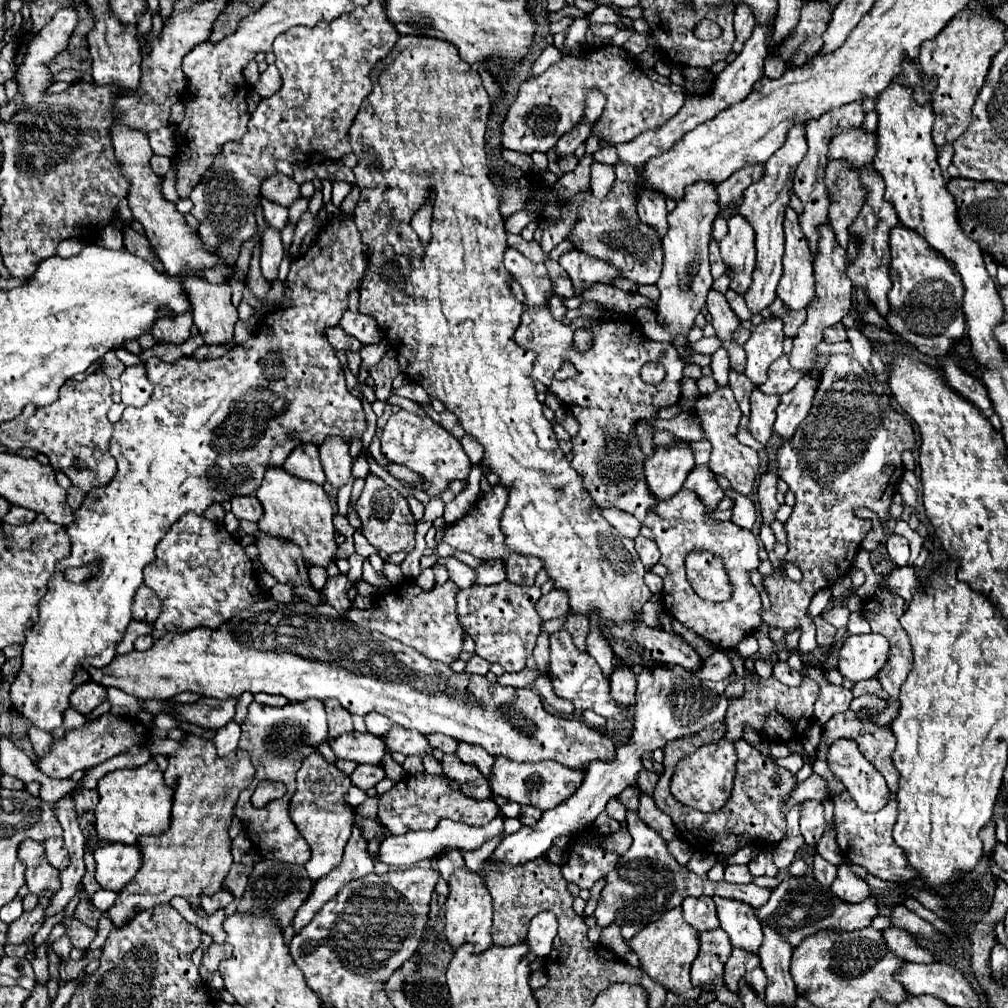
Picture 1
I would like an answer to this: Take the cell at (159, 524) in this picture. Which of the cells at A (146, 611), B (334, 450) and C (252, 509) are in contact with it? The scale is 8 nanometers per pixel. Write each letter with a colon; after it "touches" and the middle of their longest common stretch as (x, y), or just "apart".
A: touches (132, 601)
B: touches (334, 435)
C: touches (242, 495)

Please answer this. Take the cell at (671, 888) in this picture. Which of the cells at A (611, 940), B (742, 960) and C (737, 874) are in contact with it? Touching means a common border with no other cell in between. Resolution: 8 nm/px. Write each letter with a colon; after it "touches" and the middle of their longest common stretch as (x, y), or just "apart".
A: touches (612, 924)
B: apart
C: touches (737, 883)

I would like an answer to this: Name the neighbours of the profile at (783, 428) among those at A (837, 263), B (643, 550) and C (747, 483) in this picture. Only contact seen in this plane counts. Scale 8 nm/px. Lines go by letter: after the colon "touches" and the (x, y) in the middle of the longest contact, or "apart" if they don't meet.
A: touches (811, 378)
B: apart
C: apart

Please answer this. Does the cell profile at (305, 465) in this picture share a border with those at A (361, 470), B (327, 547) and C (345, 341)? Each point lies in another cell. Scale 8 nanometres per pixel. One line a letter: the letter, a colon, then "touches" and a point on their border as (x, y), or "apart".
A: apart
B: touches (300, 478)
C: apart

